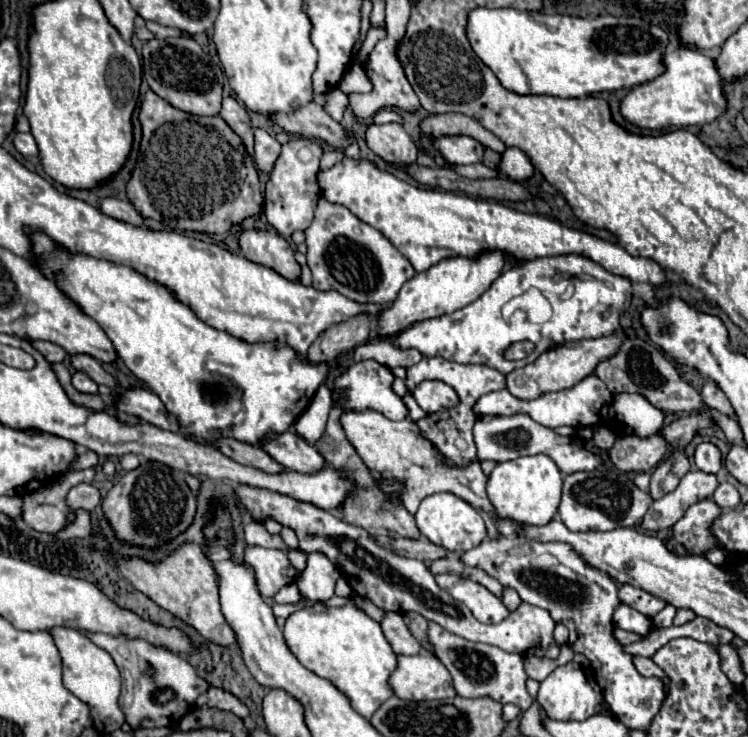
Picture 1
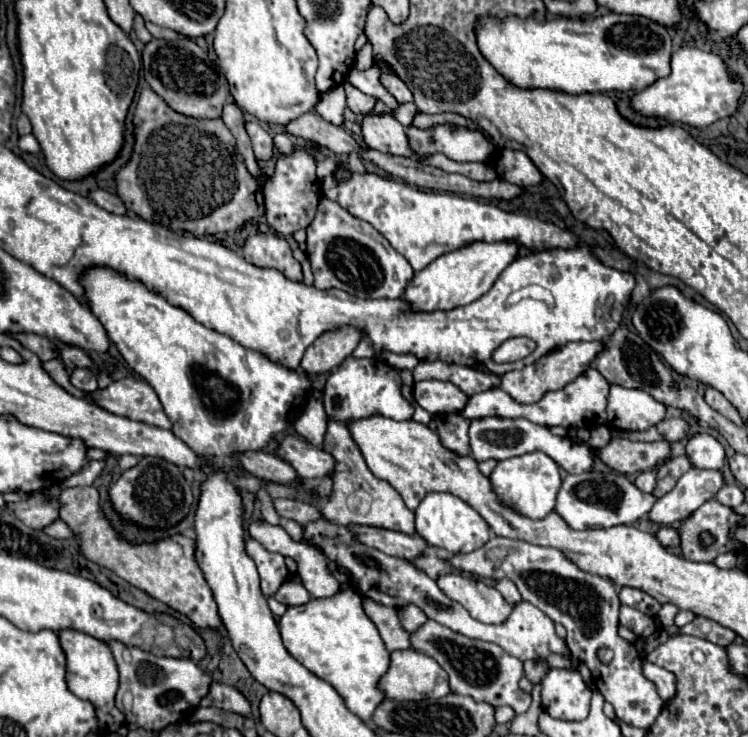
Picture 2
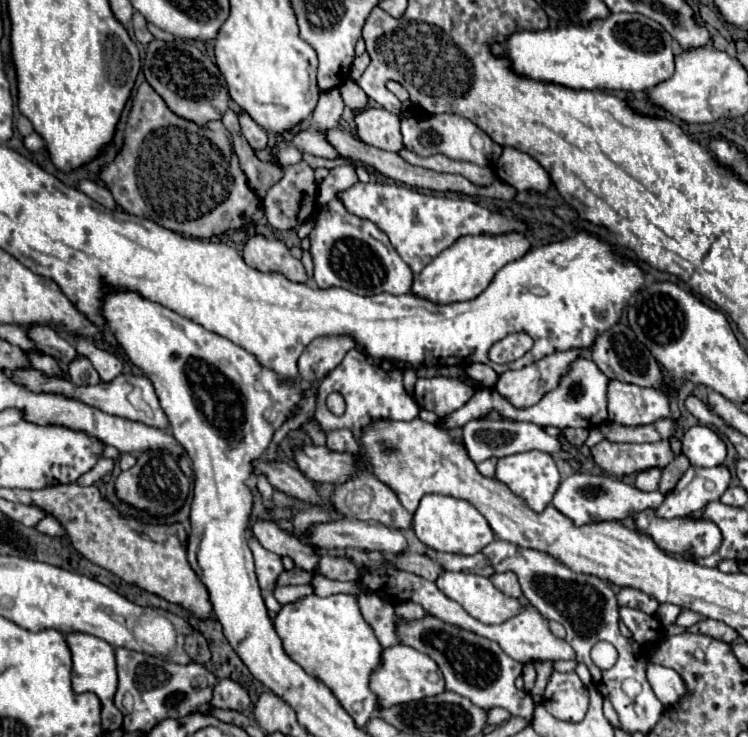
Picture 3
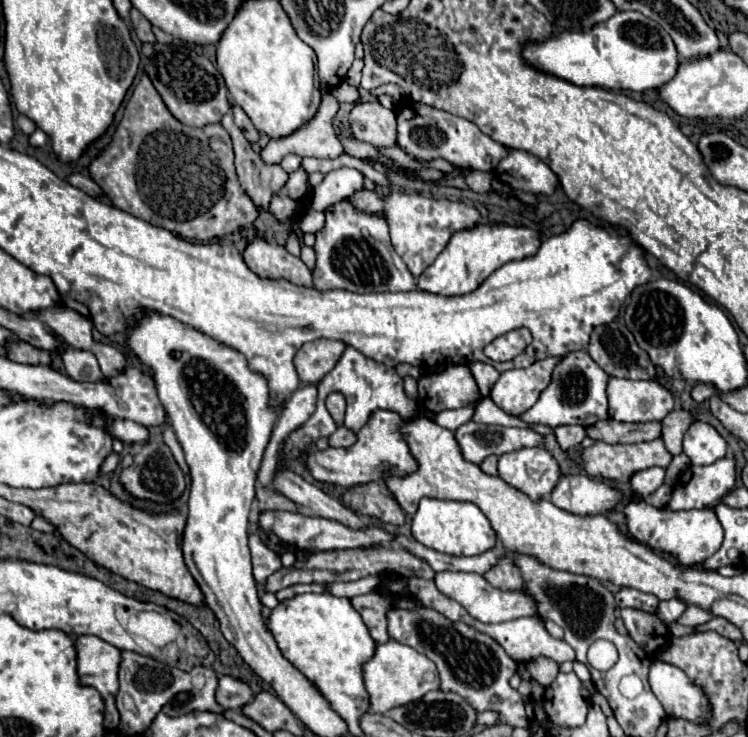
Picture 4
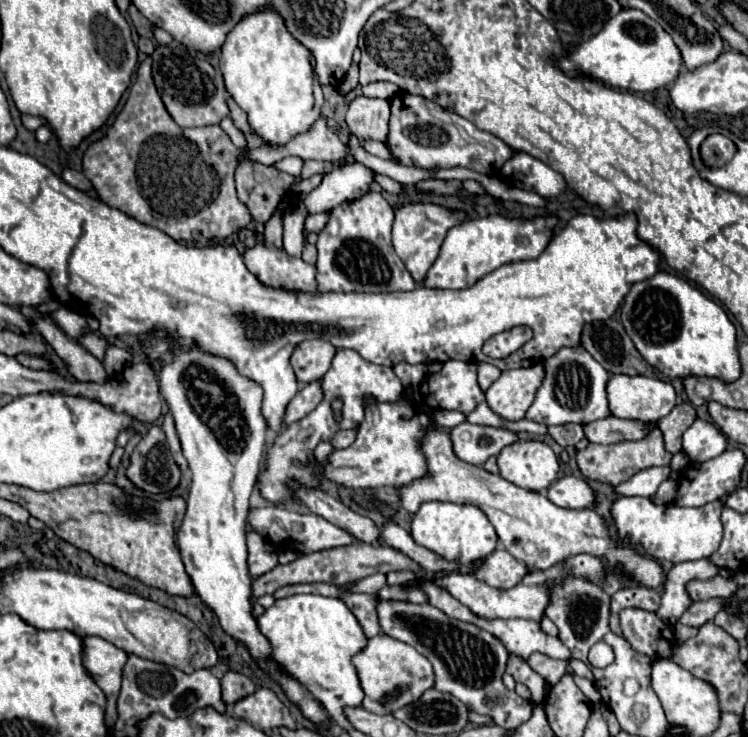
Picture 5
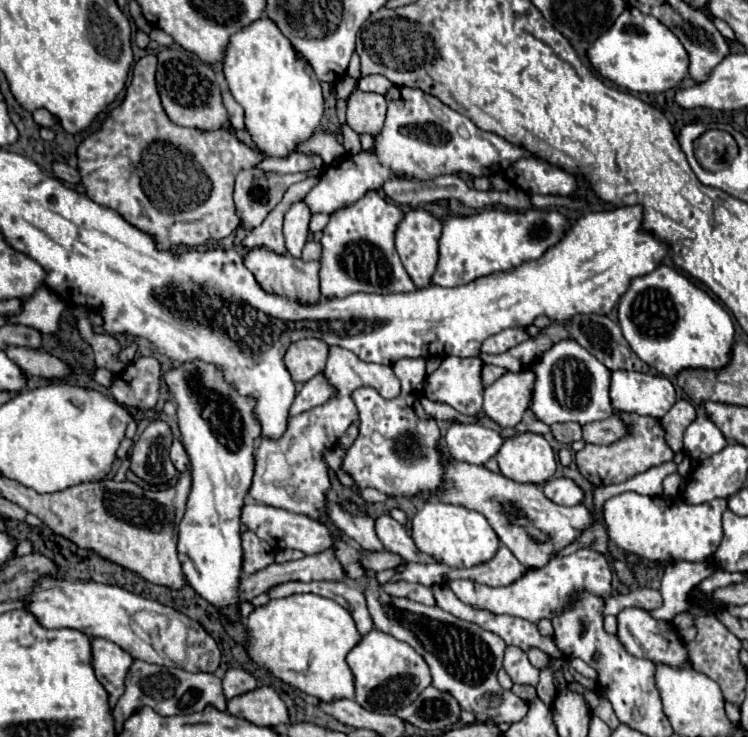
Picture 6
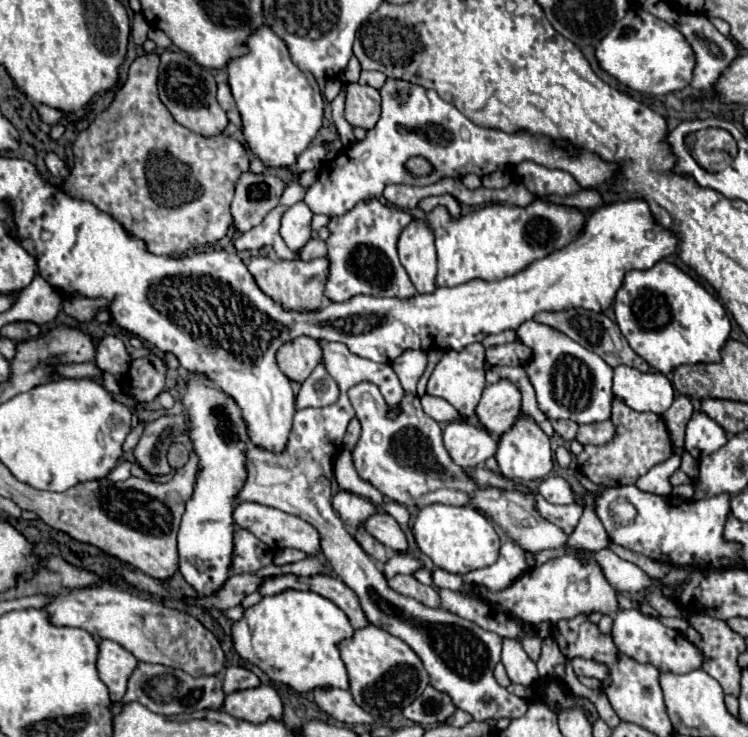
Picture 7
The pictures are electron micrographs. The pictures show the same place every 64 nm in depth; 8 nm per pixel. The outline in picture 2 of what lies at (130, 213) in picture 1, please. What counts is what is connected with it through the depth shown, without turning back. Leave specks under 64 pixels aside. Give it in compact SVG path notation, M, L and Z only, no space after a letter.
M102 188L90 190L90 198L100 208L104 208L104 210L108 210L112 214L126 214L126 208L124 208L124 204L120 204L120 198L114 196L114 194L110 194L110 192L106 192L106 190L102 190Z

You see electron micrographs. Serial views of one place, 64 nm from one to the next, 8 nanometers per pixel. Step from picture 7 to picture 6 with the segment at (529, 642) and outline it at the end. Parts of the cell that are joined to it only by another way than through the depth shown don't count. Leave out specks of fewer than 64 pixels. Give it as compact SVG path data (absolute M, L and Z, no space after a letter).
M528 648L526 654L528 654L530 662L532 662L536 668L544 668L546 662L548 662L548 656L546 656L542 650L538 650L538 648Z

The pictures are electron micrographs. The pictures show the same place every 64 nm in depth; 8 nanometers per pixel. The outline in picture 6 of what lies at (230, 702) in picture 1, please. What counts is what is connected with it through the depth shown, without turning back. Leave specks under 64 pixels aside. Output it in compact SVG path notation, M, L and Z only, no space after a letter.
M230 668L222 680L222 688L224 688L224 694L226 698L232 698L232 696L238 696L238 694L244 694L248 690L254 690L256 688L256 678L252 674L248 674L246 670L240 670L240 668Z

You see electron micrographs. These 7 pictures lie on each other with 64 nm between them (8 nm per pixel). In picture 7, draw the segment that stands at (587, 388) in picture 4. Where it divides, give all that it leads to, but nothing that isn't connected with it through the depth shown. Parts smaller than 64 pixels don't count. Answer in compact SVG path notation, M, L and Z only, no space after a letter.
M536 320L522 322L516 330L516 340L526 348L532 348L532 358L524 364L528 378L536 390L540 408L548 418L566 418L576 424L594 424L610 418L612 408L612 374L614 370L594 352L586 350L578 342L552 326Z

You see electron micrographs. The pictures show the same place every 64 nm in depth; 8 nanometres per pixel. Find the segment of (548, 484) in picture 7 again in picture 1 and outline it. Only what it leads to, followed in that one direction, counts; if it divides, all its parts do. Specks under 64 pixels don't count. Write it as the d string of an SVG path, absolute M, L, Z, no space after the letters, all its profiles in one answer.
M606 470L576 472L564 478L558 516L574 532L612 530L622 526L632 528L642 520L652 502L654 500L650 498L650 494L636 488L634 482L628 480L628 476L622 472L606 472Z

